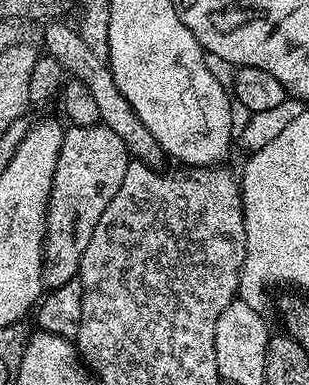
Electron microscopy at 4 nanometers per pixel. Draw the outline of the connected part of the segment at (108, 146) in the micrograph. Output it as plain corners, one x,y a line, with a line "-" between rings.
105,125
78,128
69,126
58,155
48,200
48,227
44,243
44,284
55,287
77,280
82,255
94,239
94,231
102,219
102,211
110,207
110,199
118,195
130,154
128,146

